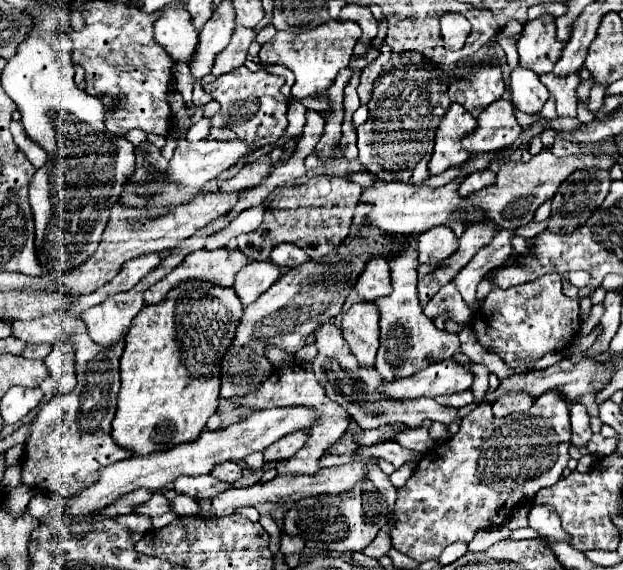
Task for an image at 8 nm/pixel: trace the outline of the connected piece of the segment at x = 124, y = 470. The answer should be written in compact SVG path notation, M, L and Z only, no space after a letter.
M283 406L283 408L257 410L257 412L251 412L251 416L227 426L225 430L215 430L215 432L205 430L195 442L175 446L169 452L155 452L155 456L139 456L139 458L133 456L133 458L121 460L117 464L109 464L97 472L97 480L93 484L83 486L75 496L71 496L67 500L65 514L71 520L75 520L79 516L87 516L87 514L101 510L103 506L111 504L119 496L129 494L137 488L161 490L179 476L209 474L215 464L225 462L225 460L239 462L257 450L265 450L267 446L271 446L273 442L281 440L287 434L311 428L315 424L315 420L317 420L317 410L309 408L309 406Z

